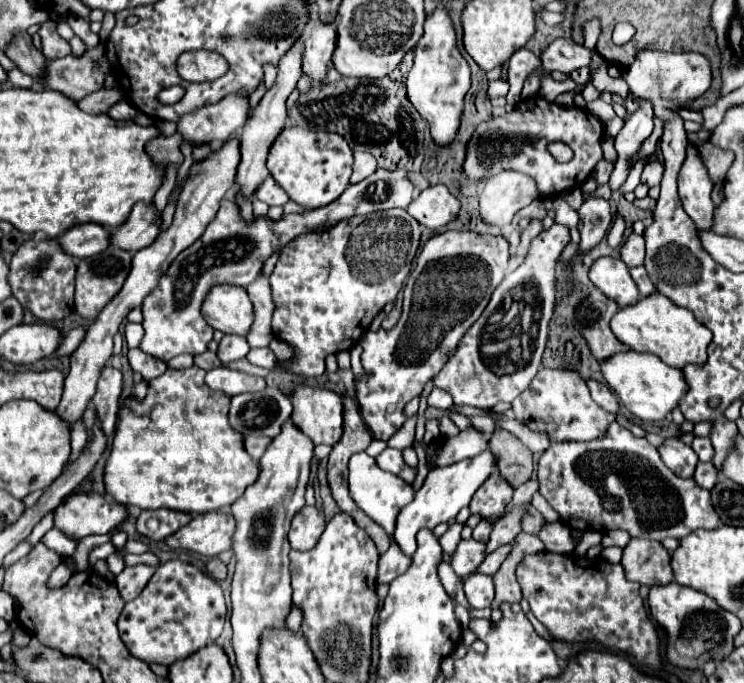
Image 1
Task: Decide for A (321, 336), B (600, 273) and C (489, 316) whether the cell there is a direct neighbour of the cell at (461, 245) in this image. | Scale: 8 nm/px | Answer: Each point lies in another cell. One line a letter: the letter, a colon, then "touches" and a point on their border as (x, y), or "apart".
A: touches (408, 274)
B: apart
C: touches (471, 325)

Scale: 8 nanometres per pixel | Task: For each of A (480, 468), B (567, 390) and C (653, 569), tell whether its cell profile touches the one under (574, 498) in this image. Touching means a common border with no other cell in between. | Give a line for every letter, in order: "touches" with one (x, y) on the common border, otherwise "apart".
A: apart
B: touches (584, 441)
C: touches (647, 538)

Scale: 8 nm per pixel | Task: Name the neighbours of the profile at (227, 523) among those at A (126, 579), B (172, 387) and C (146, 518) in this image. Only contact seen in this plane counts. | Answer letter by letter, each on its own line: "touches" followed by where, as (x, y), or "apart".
A: apart
B: touches (211, 510)
C: touches (179, 529)

